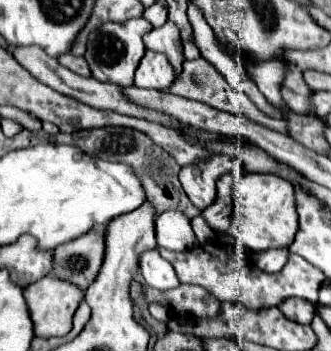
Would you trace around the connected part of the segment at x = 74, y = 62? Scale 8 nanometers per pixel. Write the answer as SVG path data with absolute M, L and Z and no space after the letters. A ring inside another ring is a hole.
M66 53L66 55L60 55L58 61L64 67L68 67L70 71L74 71L74 73L78 73L82 77L90 77L90 65L88 65L88 61L84 57L76 57L72 53Z

